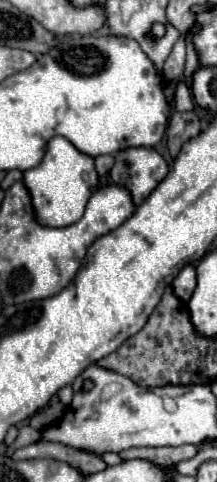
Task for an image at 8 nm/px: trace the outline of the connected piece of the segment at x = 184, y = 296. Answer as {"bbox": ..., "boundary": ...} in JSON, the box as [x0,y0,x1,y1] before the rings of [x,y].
{"bbox":[172,264,196,302],"boundary":[[[190,264],[184,266],[182,272],[174,278],[172,288],[174,288],[174,294],[182,302],[188,302],[190,296],[192,296],[192,292],[194,292],[194,288],[196,288],[196,270],[194,270],[194,266],[190,266]]]}

